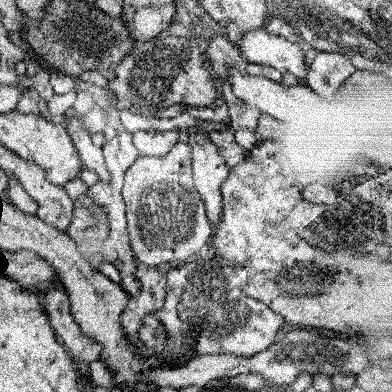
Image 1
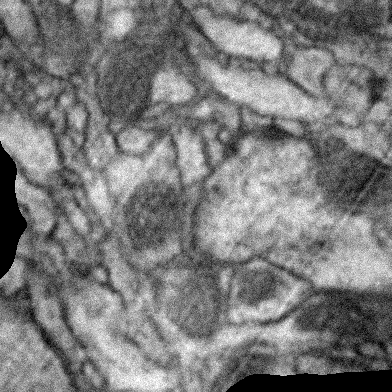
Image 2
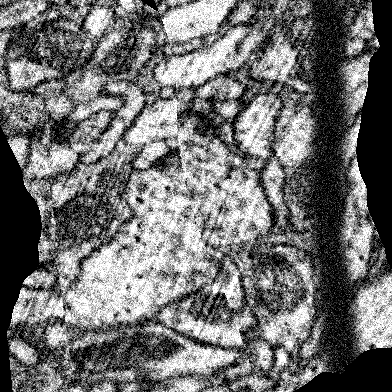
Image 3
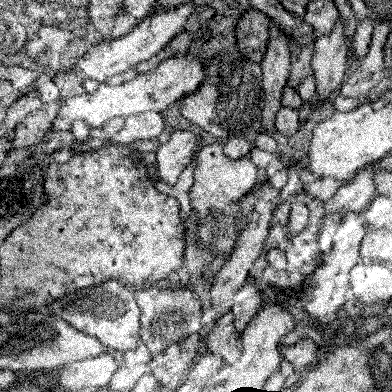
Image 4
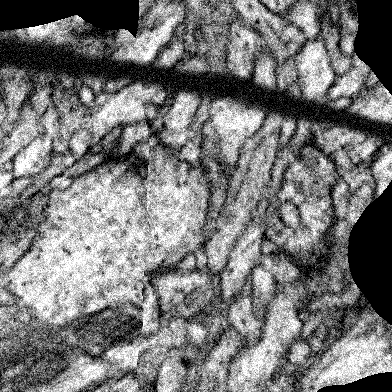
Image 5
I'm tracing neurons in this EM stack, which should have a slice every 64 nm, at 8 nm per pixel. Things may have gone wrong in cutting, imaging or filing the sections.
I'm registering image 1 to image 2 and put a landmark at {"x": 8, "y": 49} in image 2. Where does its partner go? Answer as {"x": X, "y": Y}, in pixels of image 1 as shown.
{"x": 28, "y": 44}

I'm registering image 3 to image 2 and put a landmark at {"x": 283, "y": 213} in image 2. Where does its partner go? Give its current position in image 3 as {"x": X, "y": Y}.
{"x": 176, "y": 240}

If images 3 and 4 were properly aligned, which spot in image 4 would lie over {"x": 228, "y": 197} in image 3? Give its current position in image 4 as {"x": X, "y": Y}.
{"x": 143, "y": 233}

